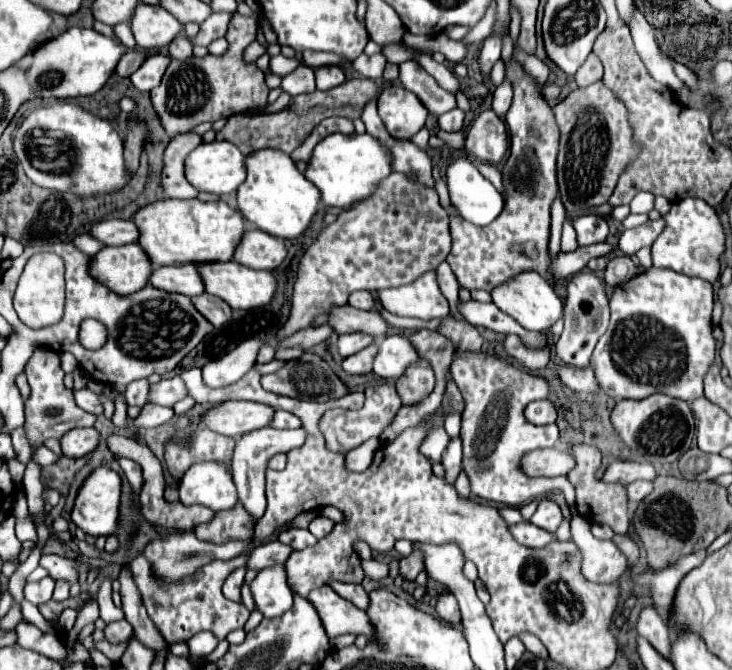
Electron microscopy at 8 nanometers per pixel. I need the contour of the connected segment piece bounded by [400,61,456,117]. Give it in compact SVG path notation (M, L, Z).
M404 61L400 65L400 81L404 89L418 95L430 115L440 117L446 111L456 109L456 97L444 91L416 61Z

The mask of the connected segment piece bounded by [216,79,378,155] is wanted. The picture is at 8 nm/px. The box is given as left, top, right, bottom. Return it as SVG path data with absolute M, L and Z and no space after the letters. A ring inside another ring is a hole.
M350 79L346 83L342 83L340 87L334 87L330 91L314 91L314 93L306 93L306 95L296 95L290 101L290 107L278 113L264 113L264 115L252 115L252 119L248 121L248 113L236 113L232 117L228 117L226 125L222 127L222 131L216 133L216 139L224 139L234 143L236 147L240 147L240 151L244 155L250 155L258 149L280 149L284 153L292 153L296 147L302 145L302 141L310 135L310 131L326 117L348 117L348 119L360 119L364 105L372 99L378 97L378 87L376 81L372 79Z

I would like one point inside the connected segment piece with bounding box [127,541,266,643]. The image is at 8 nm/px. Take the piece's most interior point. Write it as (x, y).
(180, 610)

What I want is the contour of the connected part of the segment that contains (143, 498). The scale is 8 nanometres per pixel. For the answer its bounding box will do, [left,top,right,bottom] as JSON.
[108,435,214,531]

